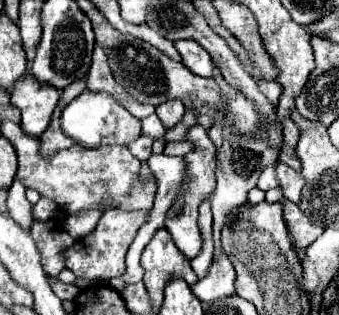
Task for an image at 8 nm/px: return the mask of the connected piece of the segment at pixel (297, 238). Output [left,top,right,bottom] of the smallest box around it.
[285,202,323,248]

